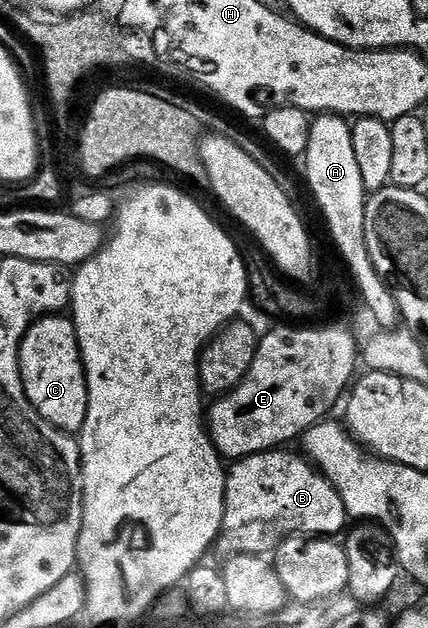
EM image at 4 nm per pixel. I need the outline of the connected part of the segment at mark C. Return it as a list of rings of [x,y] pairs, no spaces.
[[[67,316],[41,317],[28,328],[20,340],[20,374],[26,399],[30,399],[34,411],[64,433],[79,434],[88,414],[88,380],[80,357],[76,327]]]

